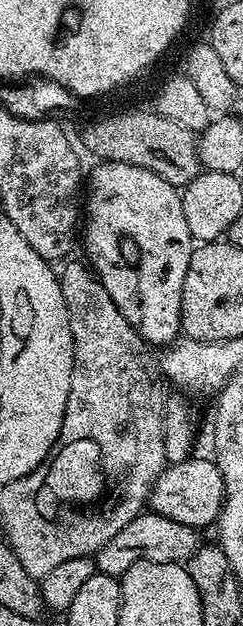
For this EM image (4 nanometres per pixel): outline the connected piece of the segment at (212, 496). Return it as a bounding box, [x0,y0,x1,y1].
[149,458,224,530]

